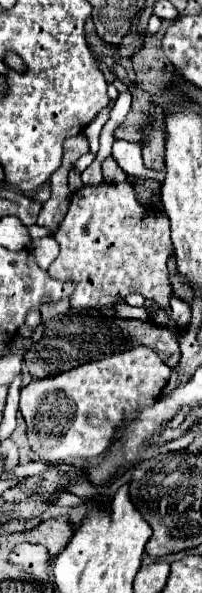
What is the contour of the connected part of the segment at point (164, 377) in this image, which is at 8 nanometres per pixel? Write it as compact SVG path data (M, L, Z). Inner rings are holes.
M134 346L128 352L82 364L58 376L32 380L28 386L22 388L20 394L20 414L24 416L28 426L30 448L46 464L70 464L74 460L86 460L86 458L94 460L96 456L108 450L112 442L112 434L116 432L118 426L122 426L122 420L134 418L138 410L152 406L158 400L162 388L168 384L170 374L172 370L160 360L160 356L154 350L146 346Z

